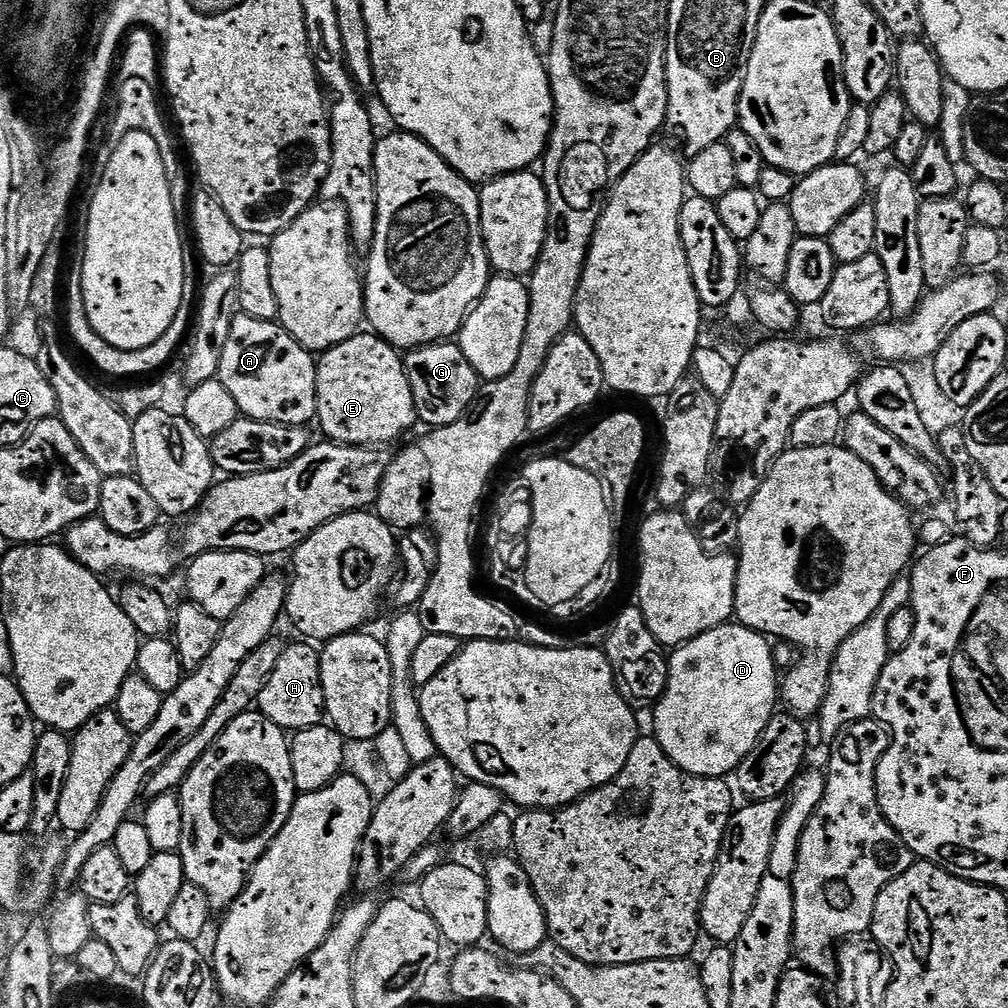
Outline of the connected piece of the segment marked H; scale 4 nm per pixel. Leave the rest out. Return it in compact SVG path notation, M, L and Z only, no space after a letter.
M289 643L284 649L278 666L270 674L258 701L259 711L279 728L295 734L304 728L312 728L325 719L324 695L320 681L320 653L311 643Z

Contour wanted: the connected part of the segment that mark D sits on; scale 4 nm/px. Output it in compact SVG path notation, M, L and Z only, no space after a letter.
M729 622L679 645L673 652L676 653L671 653L668 660L668 682L663 696L654 704L655 738L664 753L691 776L727 777L735 773L746 754L754 750L762 730L766 730L770 718L777 711L778 669L773 645L769 637L753 628Z

